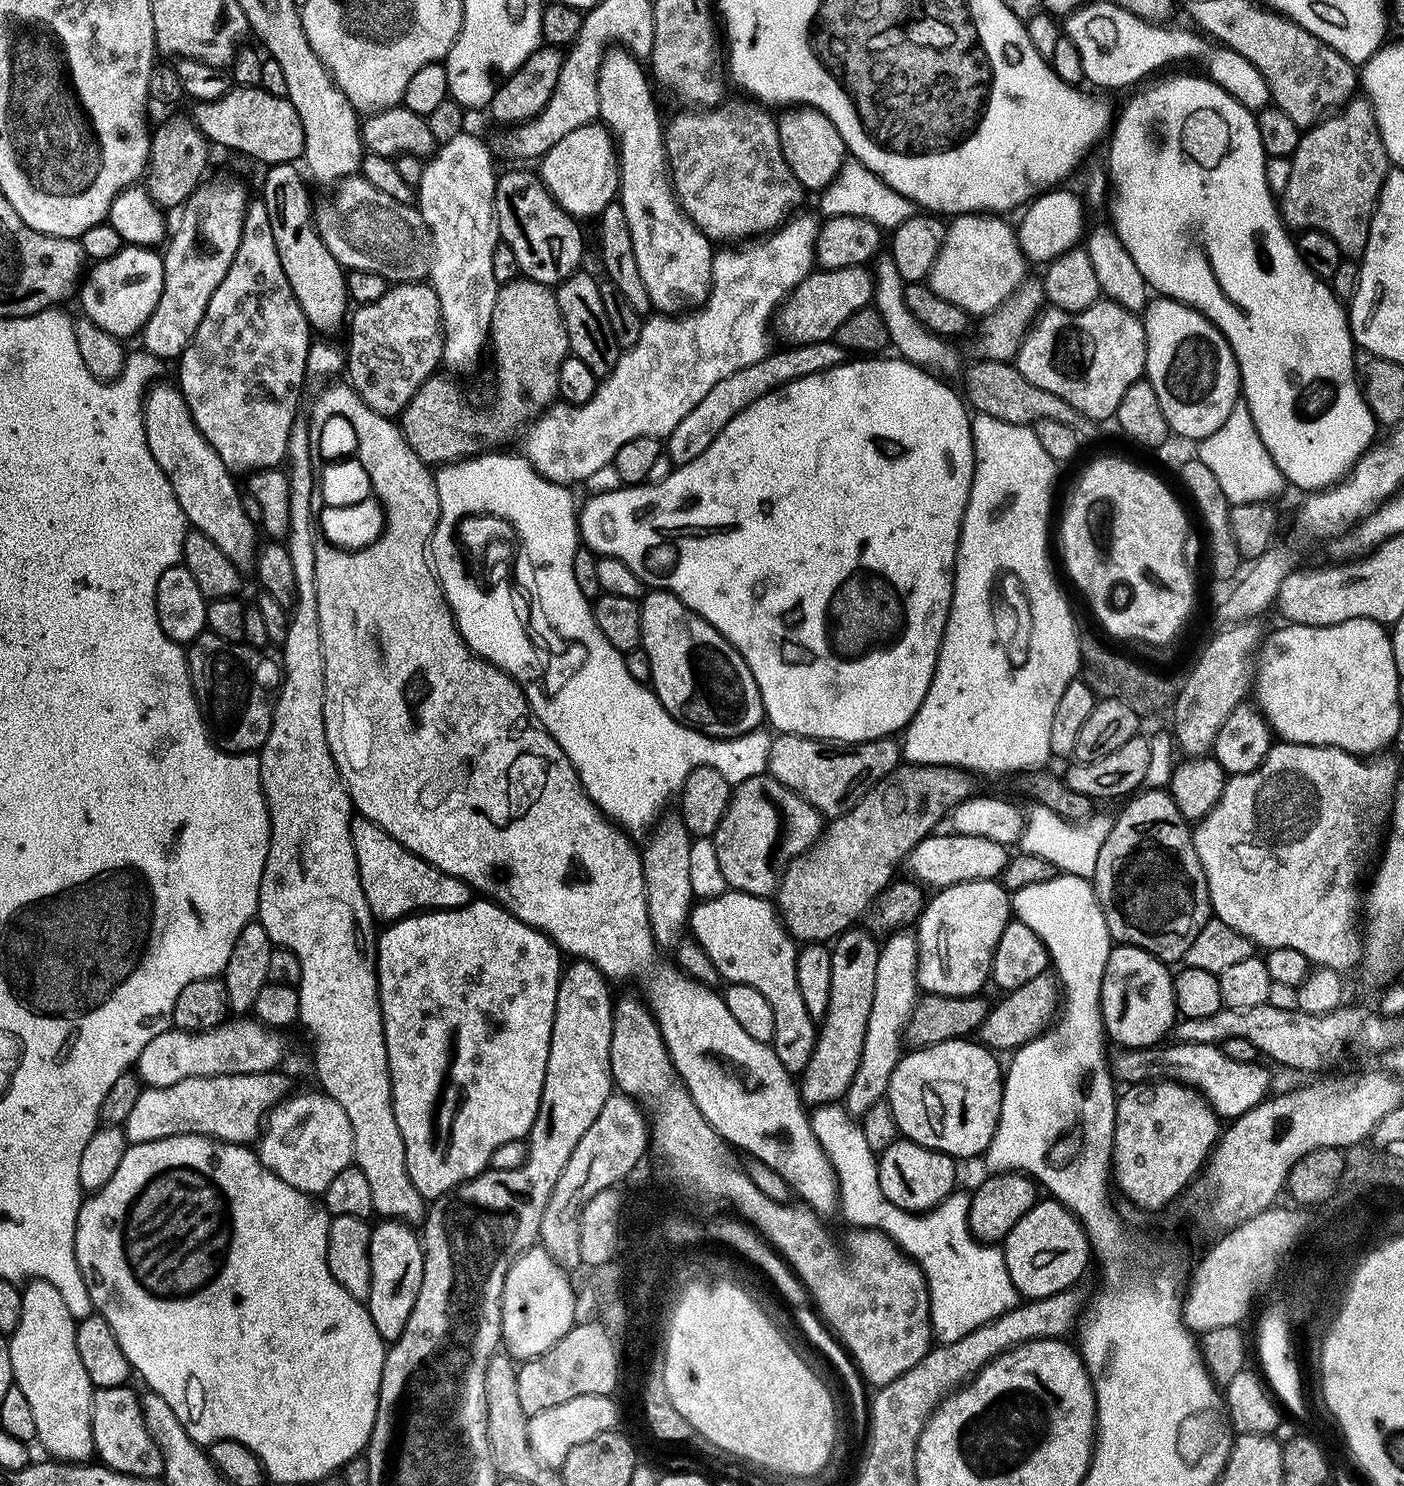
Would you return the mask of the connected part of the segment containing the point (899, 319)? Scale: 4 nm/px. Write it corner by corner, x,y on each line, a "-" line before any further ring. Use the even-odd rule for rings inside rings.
881,251
880,255
875,257
874,263
870,268
872,281
876,289
872,295
872,304
878,314
882,314
882,322
886,322
886,330
891,347
897,348
899,355
907,360
909,364
917,364
918,367
931,370
944,378
952,378
956,371
959,373
960,356
951,348
949,341
943,336
935,336
906,306
906,296
904,294
904,279
902,274
898,274
898,266
894,266
894,258
891,251

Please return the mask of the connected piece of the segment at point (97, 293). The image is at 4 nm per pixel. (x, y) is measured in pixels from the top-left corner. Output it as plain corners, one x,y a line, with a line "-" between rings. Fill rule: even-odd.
129,244
118,250
114,258
95,261
91,265
92,273
85,275
79,289
83,315
94,321
102,330
110,334
127,338
143,333
154,306
164,285
164,257
152,248
142,248
138,244
-
84,288
84,289
83,289

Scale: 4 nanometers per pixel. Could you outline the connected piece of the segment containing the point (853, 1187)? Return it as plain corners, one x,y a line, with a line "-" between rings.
843,1103
817,1104
810,1119
814,1138
828,1155
840,1185
840,1207
849,1225
877,1228
885,1232
924,1272
930,1294
930,1318
933,1337
941,1344
958,1342
986,1322
1017,1307
1018,1293
1006,1270
1003,1247
980,1243
968,1228
971,1195
953,1191
941,1204
927,1212
914,1213
894,1206
878,1186
877,1153
866,1146
859,1123

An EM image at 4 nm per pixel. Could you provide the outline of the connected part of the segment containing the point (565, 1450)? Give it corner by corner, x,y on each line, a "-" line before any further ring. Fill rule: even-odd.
586,1394
570,1398
570,1402
550,1406
550,1410
542,1410
528,1422
528,1444
532,1453
541,1464
553,1470
559,1469
574,1446
582,1446
582,1442
590,1442
590,1438
611,1432
619,1425
616,1423
620,1420
620,1412
614,1401
612,1396

